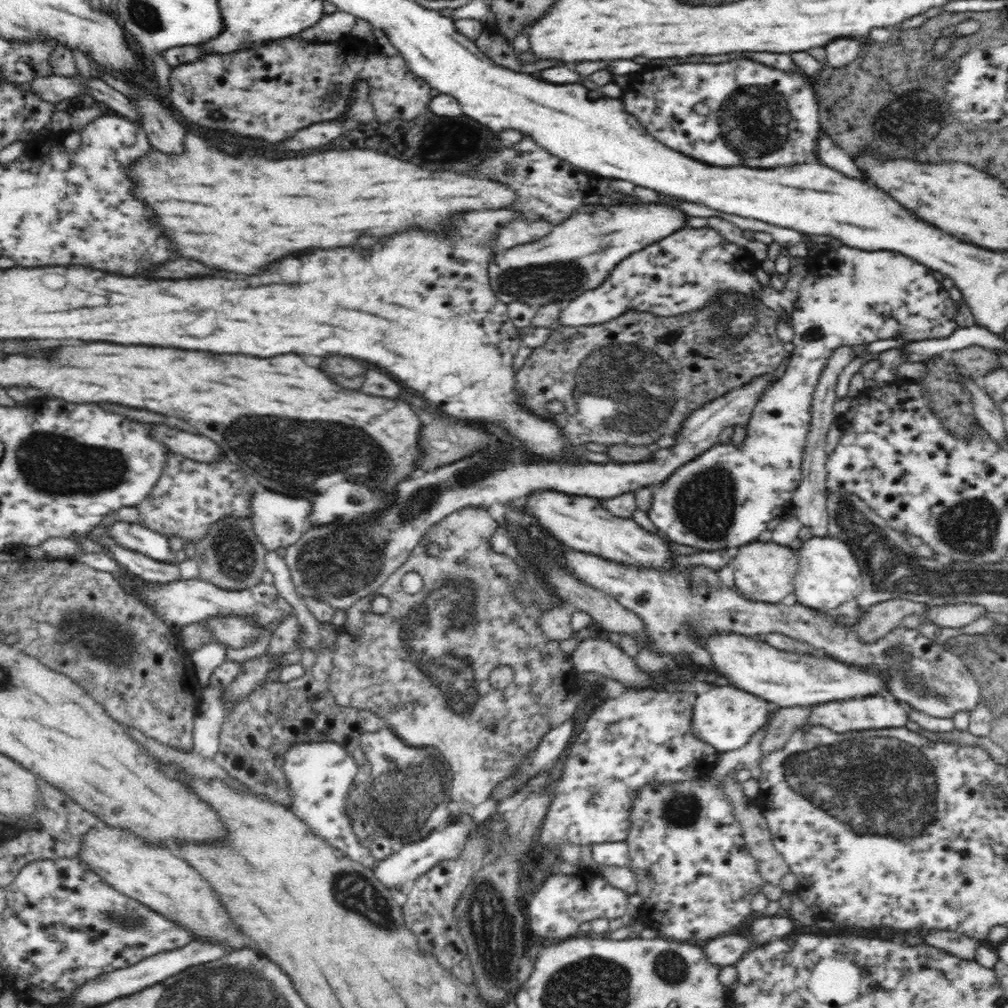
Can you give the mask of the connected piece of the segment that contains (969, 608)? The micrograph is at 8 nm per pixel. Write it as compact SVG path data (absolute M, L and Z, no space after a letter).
M978 604L930 605L926 612L926 622L940 628L960 628L974 620L982 620L986 613L986 608Z

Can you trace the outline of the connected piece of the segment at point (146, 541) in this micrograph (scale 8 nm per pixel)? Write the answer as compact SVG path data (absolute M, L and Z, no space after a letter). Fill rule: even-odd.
M117 520L105 532L116 545L124 546L128 550L142 554L158 562L172 563L172 553L168 539L159 532L138 523Z

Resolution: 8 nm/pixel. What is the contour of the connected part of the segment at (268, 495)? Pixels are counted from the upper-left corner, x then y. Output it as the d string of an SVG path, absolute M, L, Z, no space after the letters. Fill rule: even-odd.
M265 488L263 492L253 491L250 509L252 509L250 519L255 535L267 551L276 551L281 546L287 547L295 544L300 536L311 528L307 516L311 513L312 505L304 498L290 498L276 490Z

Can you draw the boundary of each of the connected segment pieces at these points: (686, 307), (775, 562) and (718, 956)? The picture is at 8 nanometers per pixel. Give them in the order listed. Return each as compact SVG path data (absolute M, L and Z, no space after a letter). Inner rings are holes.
M708 226L686 227L624 258L598 288L586 290L568 301L556 324L596 326L614 320L628 310L676 316L702 310L710 300L726 291L749 292L752 298L759 299L762 286L754 273L757 265L755 255L727 241L717 230Z
M752 542L744 548L738 548L738 556L734 556L730 566L734 568L734 582L738 590L746 596L752 596L754 600L776 604L794 592L798 556L786 546L774 542Z
M724 935L705 942L702 949L706 957L720 967L734 965L750 951L750 939L740 935Z

